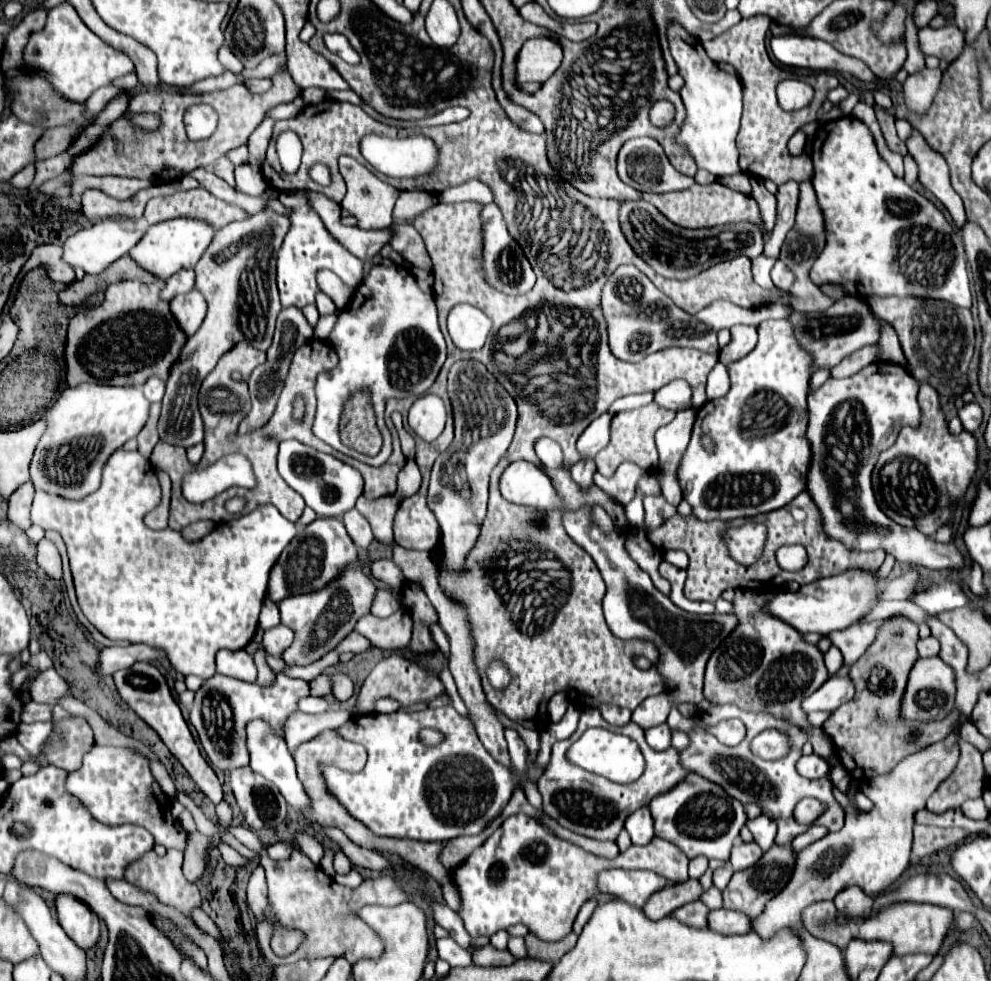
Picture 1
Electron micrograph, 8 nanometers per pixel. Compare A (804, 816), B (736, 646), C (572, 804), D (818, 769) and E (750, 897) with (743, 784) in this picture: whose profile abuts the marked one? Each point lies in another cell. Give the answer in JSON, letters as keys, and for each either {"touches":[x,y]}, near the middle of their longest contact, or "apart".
{"A":{"touches":[817,818]},"B":{"touches":[765,712]},"C":{"touches":[682,763]},"D":{"touches":[805,776]},"E":{"touches":[781,845]}}

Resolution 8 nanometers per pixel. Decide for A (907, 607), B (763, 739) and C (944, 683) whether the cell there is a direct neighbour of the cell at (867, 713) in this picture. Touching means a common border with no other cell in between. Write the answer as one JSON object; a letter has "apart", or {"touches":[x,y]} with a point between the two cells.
{"A":{"touches":[904,616]},"B":"apart","C":{"touches":[901,698]}}

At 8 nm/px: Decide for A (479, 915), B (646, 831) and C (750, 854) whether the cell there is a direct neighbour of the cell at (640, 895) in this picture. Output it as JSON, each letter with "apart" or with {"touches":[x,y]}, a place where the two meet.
{"A":{"touches":[628,869]},"B":"apart","C":"apart"}

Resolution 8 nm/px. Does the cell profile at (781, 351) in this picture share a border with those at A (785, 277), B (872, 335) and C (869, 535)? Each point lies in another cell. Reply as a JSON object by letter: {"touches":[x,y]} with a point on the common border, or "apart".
{"A":"apart","B":{"touches":[799,344]},"C":{"touches":[807,441]}}

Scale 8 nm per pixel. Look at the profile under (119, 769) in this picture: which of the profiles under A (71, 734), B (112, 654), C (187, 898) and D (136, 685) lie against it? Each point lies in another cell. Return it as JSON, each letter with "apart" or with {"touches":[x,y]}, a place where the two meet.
{"A":{"touches":[82,760]},"B":"apart","C":{"touches":[175,849]},"D":"apart"}

